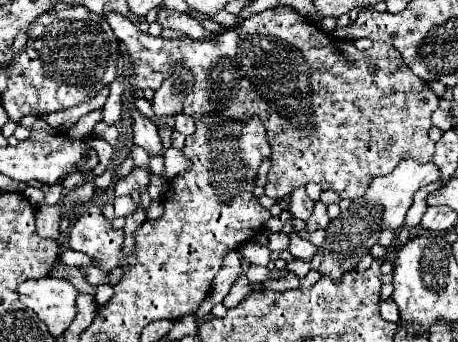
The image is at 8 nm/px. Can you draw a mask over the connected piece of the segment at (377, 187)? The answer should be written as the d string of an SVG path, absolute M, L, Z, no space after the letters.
M404 159L400 161L400 165L382 177L376 177L372 181L372 185L368 187L368 193L358 199L352 201L350 207L346 211L342 211L336 219L330 221L330 225L326 227L326 239L322 245L322 265L320 265L320 275L322 277L334 277L336 281L342 277L342 273L350 273L356 269L358 261L370 253L372 245L378 243L378 235L382 229L400 229L406 213L412 205L414 193L432 183L438 181L440 171L434 163L428 165L420 165L412 159Z

